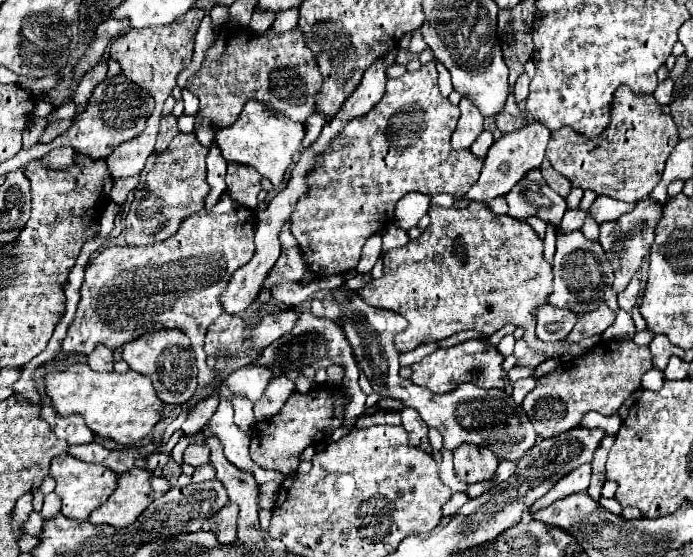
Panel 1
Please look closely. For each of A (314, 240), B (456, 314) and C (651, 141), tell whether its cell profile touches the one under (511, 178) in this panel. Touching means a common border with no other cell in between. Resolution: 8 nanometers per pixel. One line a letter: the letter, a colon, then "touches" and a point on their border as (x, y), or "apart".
A: touches (469, 187)
B: touches (442, 205)
C: touches (547, 144)

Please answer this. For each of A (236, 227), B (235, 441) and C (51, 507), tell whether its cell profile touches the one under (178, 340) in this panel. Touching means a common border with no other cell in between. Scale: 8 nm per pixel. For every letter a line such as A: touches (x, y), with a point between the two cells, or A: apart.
A: touches (194, 355)
B: apart
C: apart

